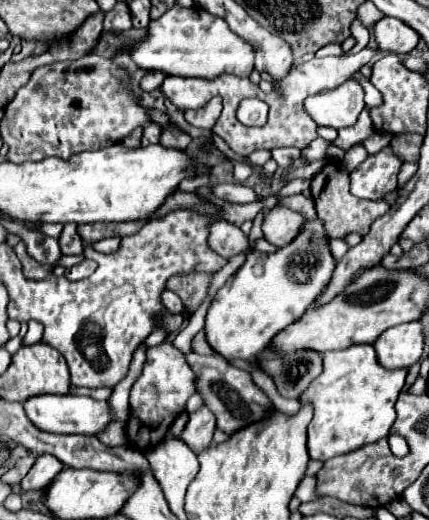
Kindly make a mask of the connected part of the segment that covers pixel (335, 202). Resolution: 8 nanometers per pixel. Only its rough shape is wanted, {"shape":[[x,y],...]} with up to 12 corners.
{"shape":[[329,162],[311,182],[317,216],[331,238],[367,234],[389,212],[349,192],[349,176]]}

